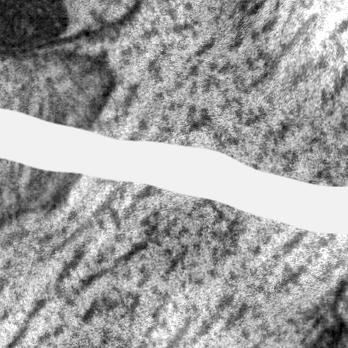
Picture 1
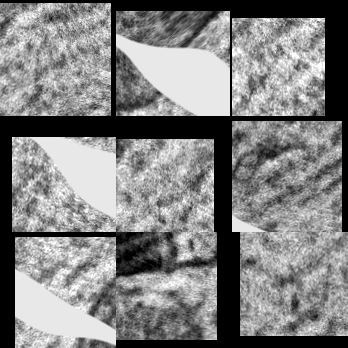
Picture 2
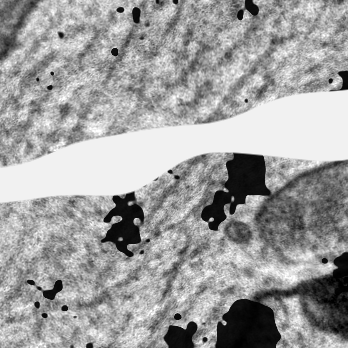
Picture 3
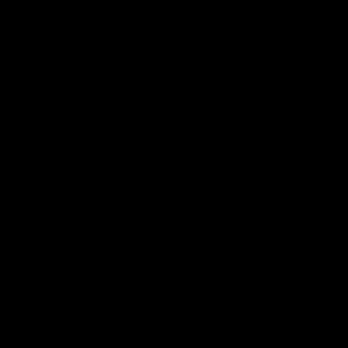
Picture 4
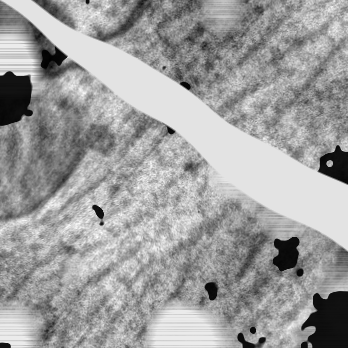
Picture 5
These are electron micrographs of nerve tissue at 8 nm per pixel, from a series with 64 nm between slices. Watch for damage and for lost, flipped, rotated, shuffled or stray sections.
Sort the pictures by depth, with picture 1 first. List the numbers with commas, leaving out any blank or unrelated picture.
1, 5, 3, 2

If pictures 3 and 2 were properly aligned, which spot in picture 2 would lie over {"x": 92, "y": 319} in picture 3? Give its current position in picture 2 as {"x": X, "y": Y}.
{"x": 55, "y": 52}

